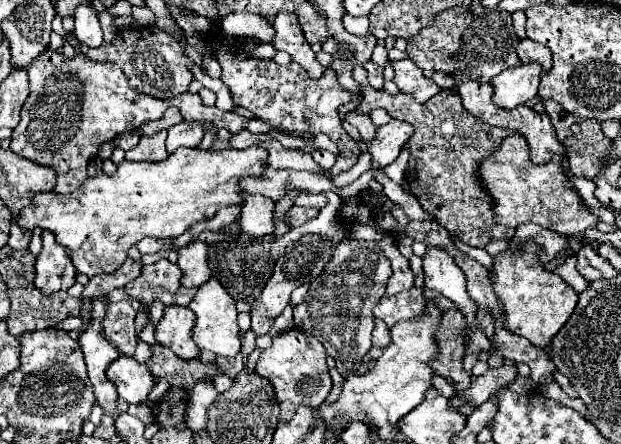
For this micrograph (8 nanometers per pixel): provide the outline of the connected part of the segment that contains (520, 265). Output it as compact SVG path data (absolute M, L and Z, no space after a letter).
M525 243L517 251L503 251L493 257L493 269L489 271L493 291L503 305L503 327L515 335L529 339L537 347L549 347L557 331L567 323L573 313L579 295L555 273L545 271L537 259L537 245Z

